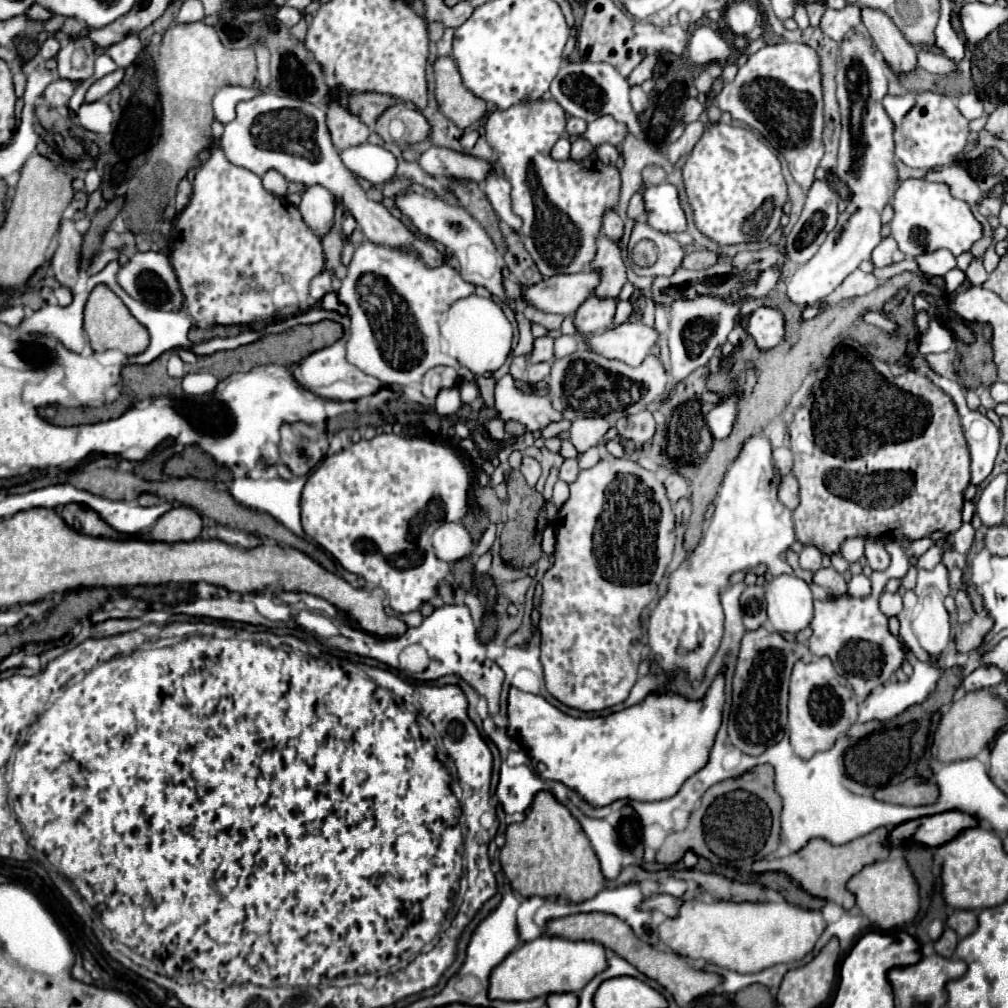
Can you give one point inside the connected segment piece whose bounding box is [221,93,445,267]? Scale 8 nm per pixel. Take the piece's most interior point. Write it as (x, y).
(270, 132)

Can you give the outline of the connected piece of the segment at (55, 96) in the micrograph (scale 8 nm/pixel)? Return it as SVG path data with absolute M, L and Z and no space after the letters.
M57 79L43 91L43 97L51 107L63 107L71 99L71 93L75 91L75 83L67 79Z

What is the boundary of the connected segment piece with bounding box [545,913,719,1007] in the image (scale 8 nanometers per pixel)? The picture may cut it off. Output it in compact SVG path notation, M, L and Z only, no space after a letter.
M577 913L577 915L569 915L569 917L561 917L561 919L551 919L545 925L545 933L553 935L553 937L571 939L571 941L597 941L597 943L601 943L605 949L615 951L619 957L623 957L633 967L637 967L643 975L647 975L649 979L655 979L661 987L665 987L675 997L675 1003L679 1007L689 1005L693 999L713 991L719 985L719 975L697 971L691 965L687 965L679 955L653 949L643 939L635 937L635 933L631 933L631 927L625 921L621 921L619 917L615 917L615 915Z

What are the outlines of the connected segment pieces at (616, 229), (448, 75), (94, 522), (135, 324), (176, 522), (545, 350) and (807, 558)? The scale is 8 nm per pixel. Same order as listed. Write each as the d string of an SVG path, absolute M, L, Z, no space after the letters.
M607 209L603 215L603 233L607 237L611 237L613 241L619 241L623 235L623 221L621 217L615 213L615 209Z
M439 57L433 65L435 69L435 97L439 109L445 117L451 117L461 129L471 127L487 113L487 103L481 97L475 97L461 79L461 73L453 57Z
M69 503L63 507L63 513L61 517L65 519L65 523L79 531L79 533L85 533L85 535L91 535L91 537L105 537L105 539L123 539L123 535L115 529L111 529L93 509L89 507L83 507L79 503Z
M97 285L87 299L85 333L89 335L89 341L91 341L91 347L95 353L119 349L125 355L139 355L149 345L147 329L143 329L143 325L139 325L139 321L135 321L135 317L131 317L129 309L123 305L123 301L111 289L107 289L107 285Z
M175 507L167 511L159 521L149 529L151 541L165 541L165 543L177 543L177 541L193 541L201 533L201 517L189 509L189 507Z
M543 337L541 341L533 341L533 351L529 355L531 363L539 363L539 361L553 361L553 339L551 337Z
M803 547L799 553L799 565L807 571L817 571L821 569L821 553L815 547Z

